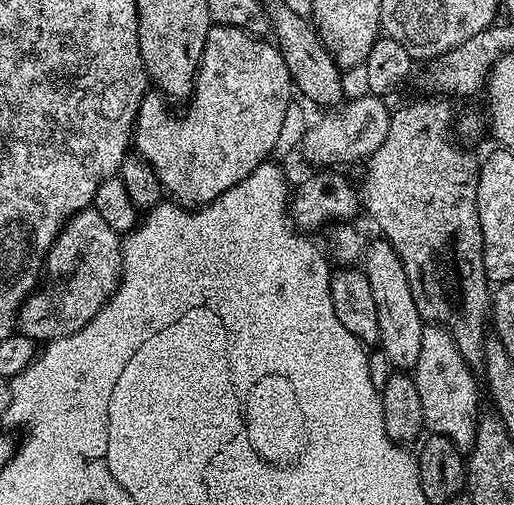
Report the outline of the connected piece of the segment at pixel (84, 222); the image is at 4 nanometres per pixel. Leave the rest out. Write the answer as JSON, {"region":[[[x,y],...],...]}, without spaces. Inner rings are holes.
{"region":[[[81,209],[68,220],[50,247],[43,268],[46,280],[28,294],[20,307],[19,332],[33,343],[47,343],[82,331],[82,327],[86,327],[86,323],[90,323],[90,319],[94,319],[94,315],[98,315],[98,311],[102,311],[104,304],[116,294],[123,268],[121,234],[116,233],[96,209]]]}

